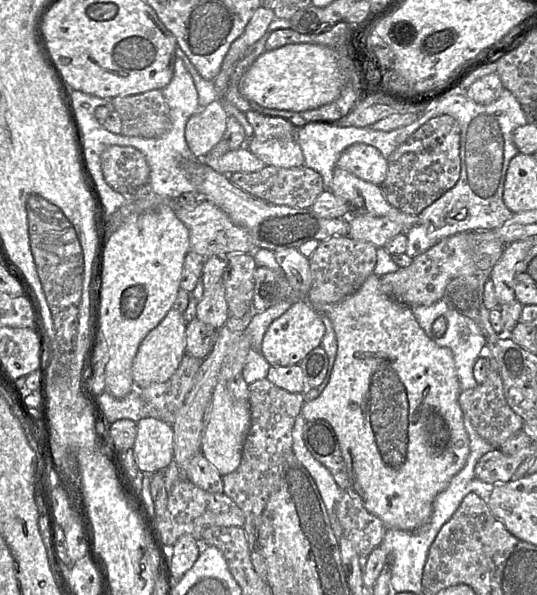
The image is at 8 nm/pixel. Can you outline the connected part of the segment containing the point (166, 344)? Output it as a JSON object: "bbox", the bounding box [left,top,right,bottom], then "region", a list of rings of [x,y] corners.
{"bbox":[132,308,186,389],"region":[[[172,308],[146,335],[139,346],[132,367],[132,377],[136,388],[144,389],[151,384],[166,382],[176,372],[186,353],[186,325],[183,313]]]}

